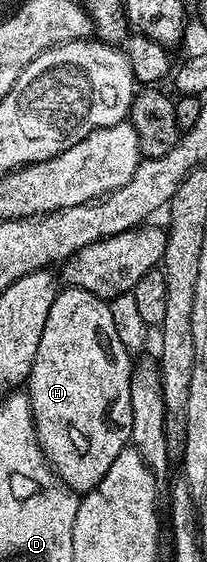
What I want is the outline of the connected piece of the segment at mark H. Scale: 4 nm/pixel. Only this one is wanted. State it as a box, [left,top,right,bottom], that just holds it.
[27,286,133,496]

